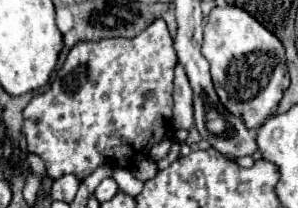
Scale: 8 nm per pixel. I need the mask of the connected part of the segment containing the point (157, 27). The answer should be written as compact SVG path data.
M156 19L142 35L138 35L134 39L102 39L98 43L76 43L72 47L72 51L68 53L68 59L62 65L62 69L54 75L50 87L44 93L32 97L32 101L24 109L24 137L28 143L28 151L42 157L42 161L46 163L50 179L58 179L66 173L74 173L74 175L78 175L78 179L84 179L86 175L90 175L90 171L94 171L94 167L106 165L106 163L116 165L116 167L126 167L126 169L134 167L134 163L148 157L150 147L154 143L162 141L168 135L168 127L170 127L170 119L172 119L172 89L174 89L172 81L174 81L176 63L178 63L178 57L176 57L176 51L172 47L172 37L170 37L166 23L162 19L160 21Z

